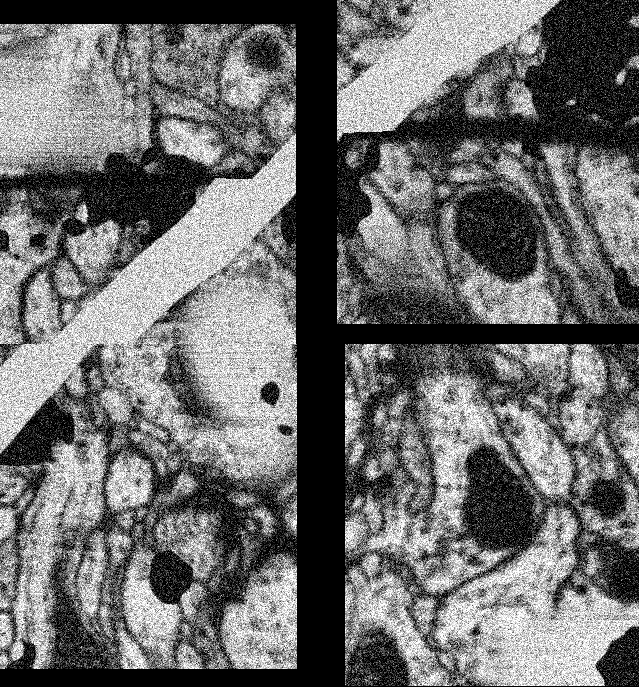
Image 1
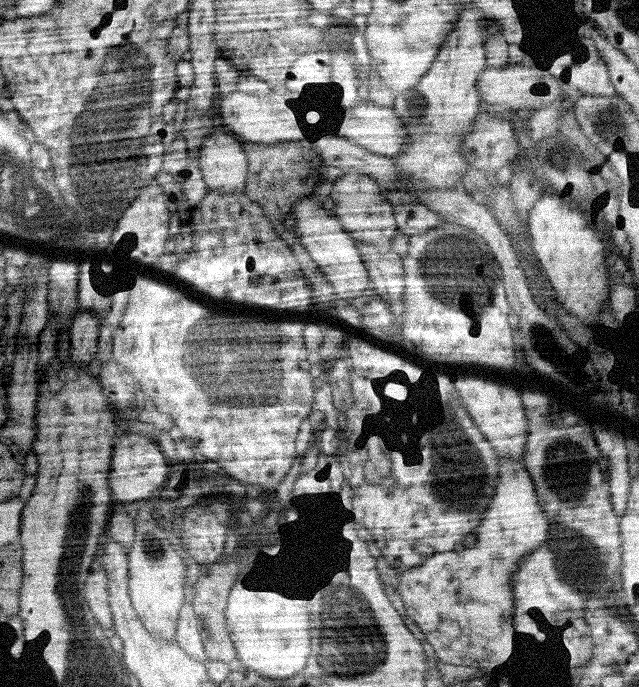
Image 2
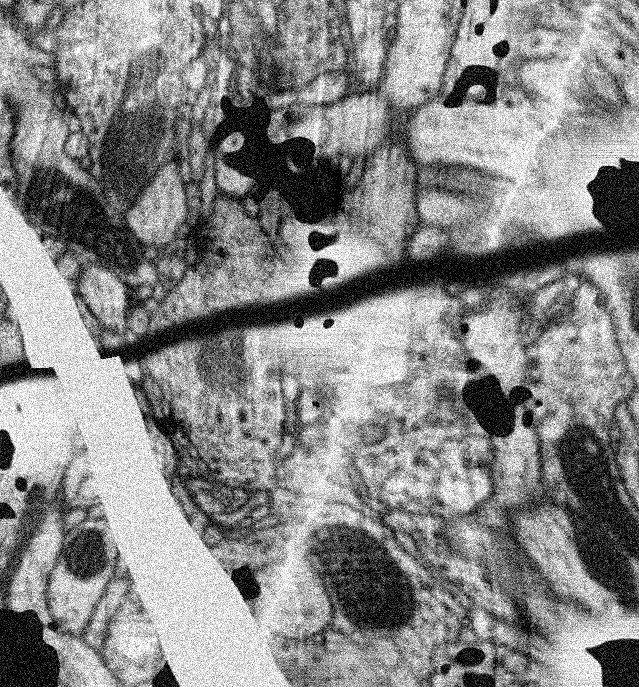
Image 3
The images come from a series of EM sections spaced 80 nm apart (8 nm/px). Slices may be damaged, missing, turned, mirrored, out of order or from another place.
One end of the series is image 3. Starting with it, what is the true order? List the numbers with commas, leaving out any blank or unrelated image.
3, 2, 1

